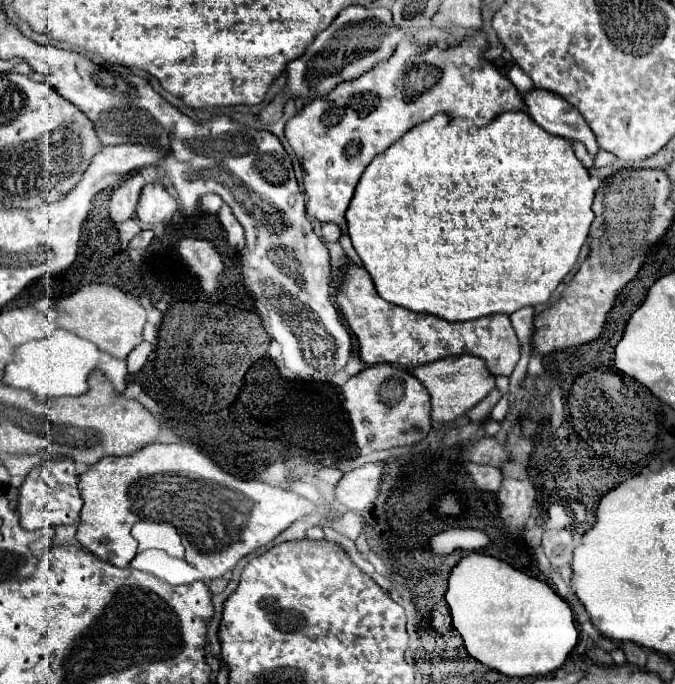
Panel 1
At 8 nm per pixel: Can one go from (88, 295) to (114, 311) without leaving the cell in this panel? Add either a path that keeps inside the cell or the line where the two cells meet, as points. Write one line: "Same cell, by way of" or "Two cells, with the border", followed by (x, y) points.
Same cell, by way of (101, 301)

